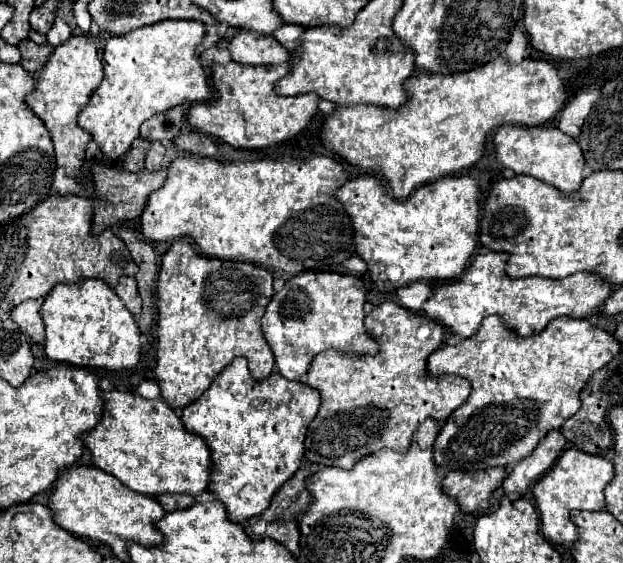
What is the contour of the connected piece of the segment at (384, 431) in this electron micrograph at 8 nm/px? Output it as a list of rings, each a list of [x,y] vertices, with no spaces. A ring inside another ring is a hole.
[[[387,300],[371,310],[365,318],[365,328],[379,344],[375,356],[325,350],[319,352],[309,366],[305,384],[321,394],[319,412],[305,436],[305,456],[311,464],[349,470],[363,456],[383,448],[405,452],[421,422],[435,418],[443,424],[469,396],[469,382],[465,378],[435,378],[427,374],[427,358],[443,340],[441,324]],[[421,330],[429,334],[423,340]]]

